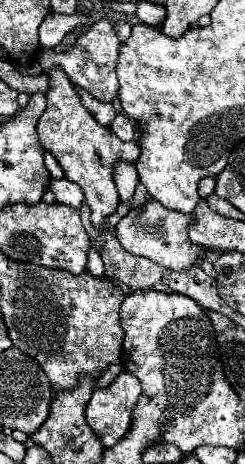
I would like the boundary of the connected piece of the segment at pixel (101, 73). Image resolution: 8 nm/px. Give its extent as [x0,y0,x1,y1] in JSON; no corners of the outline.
[38,19,122,103]

